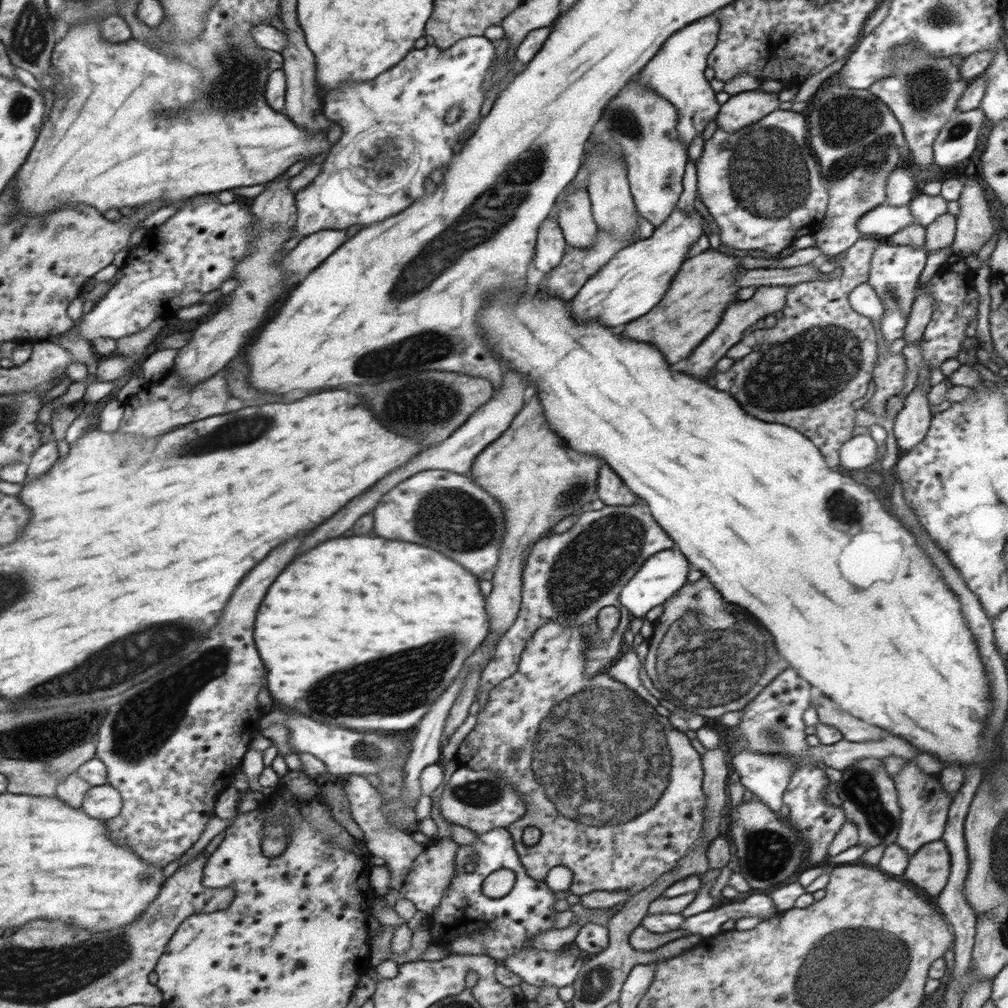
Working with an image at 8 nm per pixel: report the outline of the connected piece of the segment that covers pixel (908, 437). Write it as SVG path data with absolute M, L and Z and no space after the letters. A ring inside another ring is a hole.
M916 386L905 399L903 410L899 411L899 414L895 416L893 430L897 446L901 452L911 451L924 440L924 436L927 436L928 426L931 426L930 418L933 417L933 414L930 414L930 402L928 402L928 398L926 398L928 393L929 390L924 390L924 388L920 388L920 386Z

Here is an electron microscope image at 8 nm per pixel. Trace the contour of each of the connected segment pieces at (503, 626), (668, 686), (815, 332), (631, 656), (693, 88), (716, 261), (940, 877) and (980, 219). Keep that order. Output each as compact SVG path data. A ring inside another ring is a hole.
M537 393L528 404L524 405L510 428L502 433L496 442L492 442L486 450L475 458L471 466L472 479L487 492L492 492L496 500L502 504L506 512L506 536L504 536L500 560L496 566L496 572L492 576L493 590L487 598L487 612L490 614L490 628L484 643L492 643L496 646L499 638L512 626L519 614L523 600L523 564L522 559L527 553L528 547L532 547L537 541L552 530L560 520L568 516L579 516L585 513L586 504L598 500L596 494L596 482L599 482L598 458L592 455L584 455L576 452L563 440L562 436L554 431L548 424L546 413L543 411L541 400Z
M707 577L687 583L678 596L672 596L672 599L663 604L663 612L661 616L653 623L653 633L648 641L648 654L645 659L645 669L652 680L654 687L663 691L664 697L662 702L672 703L675 707L690 711L692 713L700 714L708 718L720 717L727 712L736 712L743 710L748 706L752 699L755 699L766 687L770 686L772 682L786 670L790 665L788 661L776 650L776 639L772 636L772 632L768 632L768 628L758 628L758 622L746 612L744 608L740 608L740 604L729 603L724 600L722 592L718 592L718 588L712 584L712 581Z
M858 239L846 251L845 258L837 264L843 269L841 276L801 282L788 287L787 302L782 310L784 316L776 320L773 328L760 326L752 328L752 338L756 340L756 348L752 348L752 352L742 360L736 360L724 374L718 371L714 376L716 388L732 392L732 396L736 396L736 400L740 400L740 404L744 404L748 412L760 416L760 420L792 424L792 428L798 428L801 433L808 432L806 435L818 446L828 465L832 466L840 464L838 452L841 452L843 444L853 437L856 409L852 408L852 402L862 398L864 392L869 390L868 384L872 380L877 363L877 334L873 323L851 307L850 294L870 278L871 260L878 246L878 240Z
M625 651L624 656L618 657L614 663L615 666L607 669L606 673L610 673L616 680L623 681L634 692L640 693L640 696L643 696L644 700L648 701L648 704L653 707L658 706L661 701L650 694L640 682L640 658L636 656L636 652Z
M716 11L714 14L696 21L696 24L690 24L672 34L636 76L640 84L656 91L678 109L679 136L688 146L696 136L702 135L706 125L716 118L716 114L722 106L718 102L714 102L716 94L710 88L708 80L704 78L704 70L709 65L707 56L714 50L722 26L719 23L718 14L719 11Z
M706 249L700 254L688 259L688 264L684 268L680 267L680 276L676 277L676 284L672 284L672 292L668 292L668 300L656 308L656 312L648 312L648 316L640 316L640 320L634 320L632 324L626 324L622 336L640 340L640 342L650 342L664 356L668 356L670 364L676 364L692 354L692 350L710 334L722 314L728 308L728 302L736 302L736 292L740 287L736 284L736 270L740 268L740 258L738 252L730 250Z
M938 840L920 847L910 857L907 871L903 873L906 880L923 888L929 895L938 896L942 894L943 888L947 886L952 874L952 856L946 844Z
M973 176L959 178L964 188L958 198L960 213L957 216L955 239L951 244L954 254L964 258L976 255L990 240L994 227L1000 230L1000 221L992 221L993 209L984 200L984 190Z

